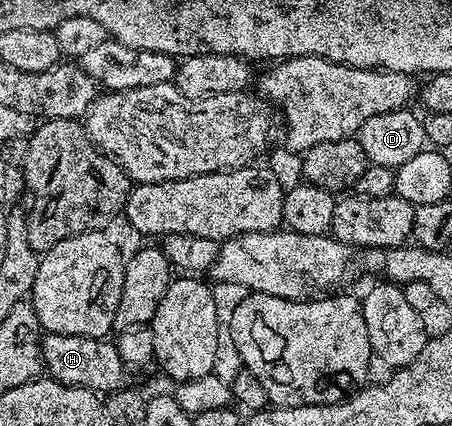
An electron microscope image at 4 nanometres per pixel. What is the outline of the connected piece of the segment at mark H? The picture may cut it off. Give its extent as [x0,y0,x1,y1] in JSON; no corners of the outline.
[41,333,127,394]

